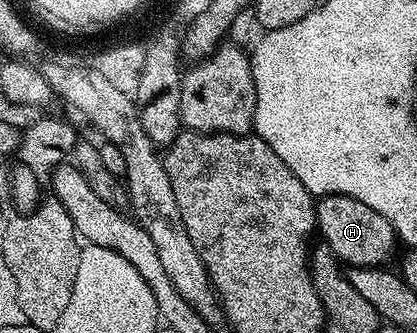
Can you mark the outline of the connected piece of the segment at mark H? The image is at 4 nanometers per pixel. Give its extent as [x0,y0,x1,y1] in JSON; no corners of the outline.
[316,195,398,267]

